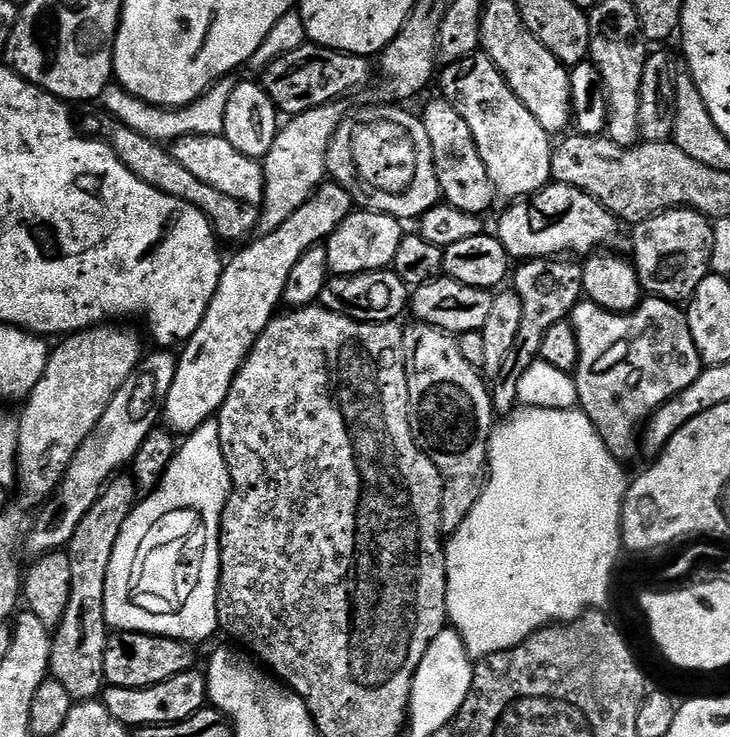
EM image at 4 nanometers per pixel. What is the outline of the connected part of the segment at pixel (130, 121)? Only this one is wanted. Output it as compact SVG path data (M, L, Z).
M225 78L213 84L203 96L185 106L169 110L167 108L155 108L152 104L132 96L113 82L108 85L102 97L103 111L112 116L118 122L130 126L130 130L138 130L146 138L157 142L171 142L180 140L183 136L219 136L224 131L226 122L226 102L230 102L230 94L236 89L237 81L232 78Z

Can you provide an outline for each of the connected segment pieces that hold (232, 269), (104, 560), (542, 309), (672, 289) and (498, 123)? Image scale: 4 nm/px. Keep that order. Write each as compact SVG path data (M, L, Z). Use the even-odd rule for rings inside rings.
M325 182L309 198L306 206L302 206L302 210L297 210L295 214L290 214L290 218L286 218L286 222L282 222L282 226L278 226L278 230L253 239L251 241L253 244L249 248L242 249L229 264L227 261L223 265L218 290L206 310L198 330L194 330L192 337L183 345L184 353L179 353L176 361L174 382L170 386L168 395L162 400L165 420L163 423L173 433L197 432L207 420L213 419L219 413L220 407L230 394L230 386L234 382L238 370L244 365L245 358L256 345L256 339L264 333L268 323L277 315L276 307L281 307L286 290L286 278L290 278L290 270L294 270L298 258L302 258L302 254L306 254L306 250L327 241L332 231L353 211L354 205L348 191L341 184Z
M117 474L100 489L99 496L92 501L90 510L78 522L78 530L74 530L74 538L70 538L66 549L70 558L70 602L66 602L66 614L62 614L62 622L54 630L52 637L52 653L48 663L51 679L62 682L66 694L70 694L73 702L92 702L103 693L106 687L102 658L106 650L106 642L110 629L104 613L104 595L106 594L106 574L110 570L110 558L114 554L114 546L118 542L118 534L131 514L134 501L137 499L136 481L128 474Z
M545 258L542 260L525 260L515 265L510 276L511 287L520 296L522 302L522 326L518 326L518 338L504 359L504 369L500 372L494 387L491 389L492 406L495 415L507 418L517 407L518 380L532 361L540 355L542 338L550 326L565 323L571 317L572 307L582 299L583 267L579 263L571 264L568 258Z
M670 208L652 216L649 220L641 220L632 232L632 253L630 259L635 267L640 287L649 297L657 300L673 302L687 301L694 294L704 277L709 275L714 250L714 224L708 217L695 212L693 208Z
M473 54L453 64L443 65L438 76L442 98L458 110L459 116L470 126L478 154L486 162L486 174L496 187L497 197L515 202L521 198L533 196L544 187L553 183L552 150L553 137L542 126L538 126L534 114L518 102L514 90L502 78L498 66L489 56Z

